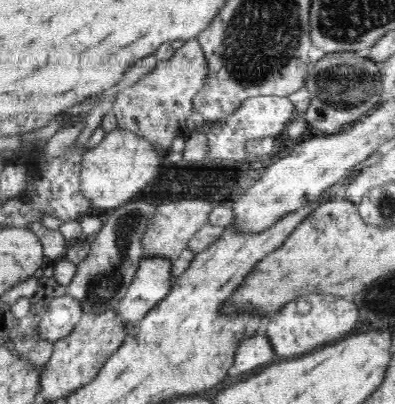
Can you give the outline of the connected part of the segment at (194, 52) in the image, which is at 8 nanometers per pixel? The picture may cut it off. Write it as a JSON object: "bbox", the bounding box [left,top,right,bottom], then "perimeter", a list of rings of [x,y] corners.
{"bbox":[112,40,207,153],"perimeter":[[[187,40],[166,60],[158,60],[155,69],[138,82],[123,88],[115,94],[112,111],[118,128],[144,137],[157,150],[166,153],[177,138],[187,139],[184,122],[193,111],[194,95],[203,87],[207,79],[207,60],[196,40]]]}

